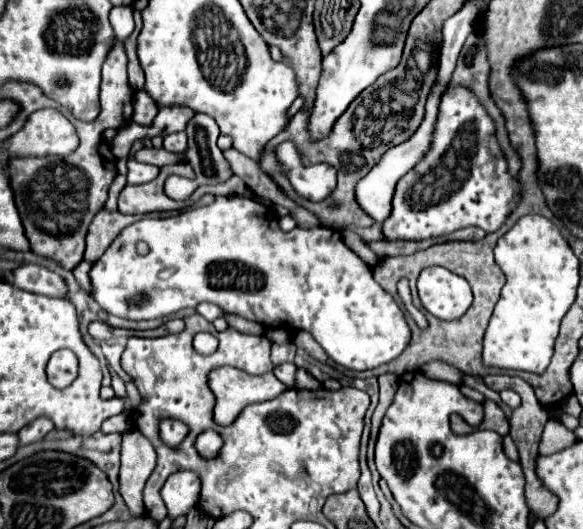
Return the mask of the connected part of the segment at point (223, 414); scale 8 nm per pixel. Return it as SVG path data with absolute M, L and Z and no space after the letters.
M230 366L212 370L208 376L208 384L216 397L214 420L219 426L229 426L247 405L273 400L283 390L287 390L287 386L283 382L279 382L273 372L261 374L261 376L252 376Z

